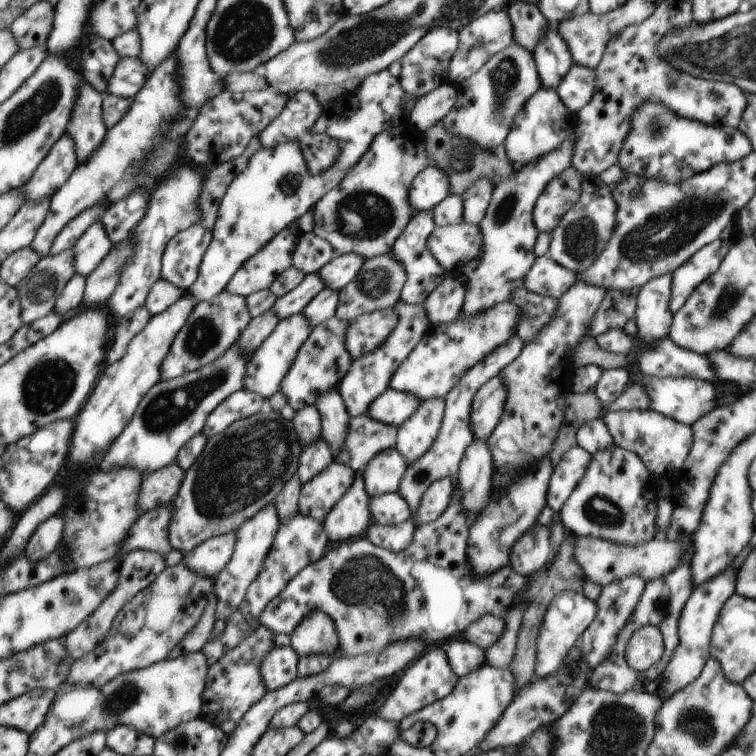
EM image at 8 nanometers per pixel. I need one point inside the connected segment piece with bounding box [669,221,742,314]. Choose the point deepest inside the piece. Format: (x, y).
(704, 263)

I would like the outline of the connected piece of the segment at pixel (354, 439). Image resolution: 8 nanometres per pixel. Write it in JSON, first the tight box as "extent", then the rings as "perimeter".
{"extent":[334,415,397,472],"perimeter":[[[368,415],[351,417],[346,444],[334,459],[362,472],[376,455],[397,445],[397,426],[389,425]]]}

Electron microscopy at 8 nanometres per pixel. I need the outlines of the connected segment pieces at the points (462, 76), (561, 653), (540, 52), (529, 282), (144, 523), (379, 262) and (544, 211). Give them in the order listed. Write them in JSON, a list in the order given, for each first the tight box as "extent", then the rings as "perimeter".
[{"extent":[449,8,514,88],"perimeter":[[[507,8],[488,11],[458,31],[459,43],[457,51],[449,64],[449,83],[456,88],[466,79],[475,75],[490,60],[491,56],[508,48],[514,40],[513,26]]]},{"extent":[534,591,596,680],"perimeter":[[[567,591],[552,598],[552,602],[550,602],[546,614],[544,614],[544,620],[540,624],[540,634],[536,638],[534,680],[550,678],[552,674],[556,674],[556,670],[562,666],[562,662],[566,662],[568,654],[570,654],[580,636],[583,635],[588,626],[594,621],[596,612],[595,602],[590,601],[582,593]]]},{"extent":[532,22,573,91],"perimeter":[[[549,22],[546,34],[536,45],[532,54],[537,66],[541,88],[556,91],[573,65],[568,46],[558,34],[556,26]]]},{"extent":[523,256,577,299],"perimeter":[[[549,256],[536,257],[523,286],[536,294],[559,299],[574,283],[577,274],[560,266]]]},{"extent":[114,505,172,560],"perimeter":[[[158,505],[147,510],[131,526],[129,535],[124,539],[121,552],[114,558],[123,560],[124,554],[134,549],[154,551],[166,556],[171,551],[169,524],[172,506]]]},{"extent":[335,252,407,320],"perimeter":[[[390,252],[366,259],[352,282],[339,290],[339,305],[335,315],[340,320],[354,320],[357,316],[396,306],[401,301],[401,290],[407,279],[404,267]]]},{"extent":[533,166,582,233],"perimeter":[[[570,166],[545,184],[533,208],[533,223],[539,232],[551,233],[560,219],[579,202],[582,181],[582,174]]]}]

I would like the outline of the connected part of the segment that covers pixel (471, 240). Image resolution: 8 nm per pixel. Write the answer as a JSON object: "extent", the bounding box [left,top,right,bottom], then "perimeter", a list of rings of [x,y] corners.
{"extent":[427,223,484,275],"perimeter":[[[460,223],[434,227],[427,245],[432,256],[452,275],[482,252],[484,241],[478,225]]]}

